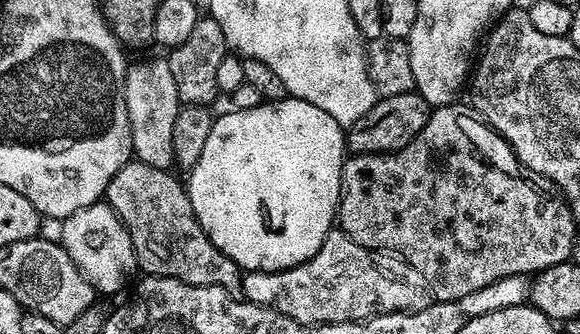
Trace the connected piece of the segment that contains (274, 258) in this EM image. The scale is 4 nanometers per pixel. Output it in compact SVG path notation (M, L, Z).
M287 95L281 99L264 103L260 107L252 107L252 111L230 109L223 117L215 116L214 126L208 135L208 143L204 143L204 151L200 155L200 159L195 163L194 168L189 170L188 192L192 211L200 223L200 227L204 227L208 239L212 239L216 248L224 251L230 259L236 262L239 269L251 273L275 273L281 269L291 269L312 259L316 255L316 251L320 251L320 247L331 229L335 228L338 202L342 200L342 166L347 153L348 141L344 136L343 126L338 125L336 119L332 119L332 115L328 115L328 111L320 111L320 107L302 101L298 97Z

